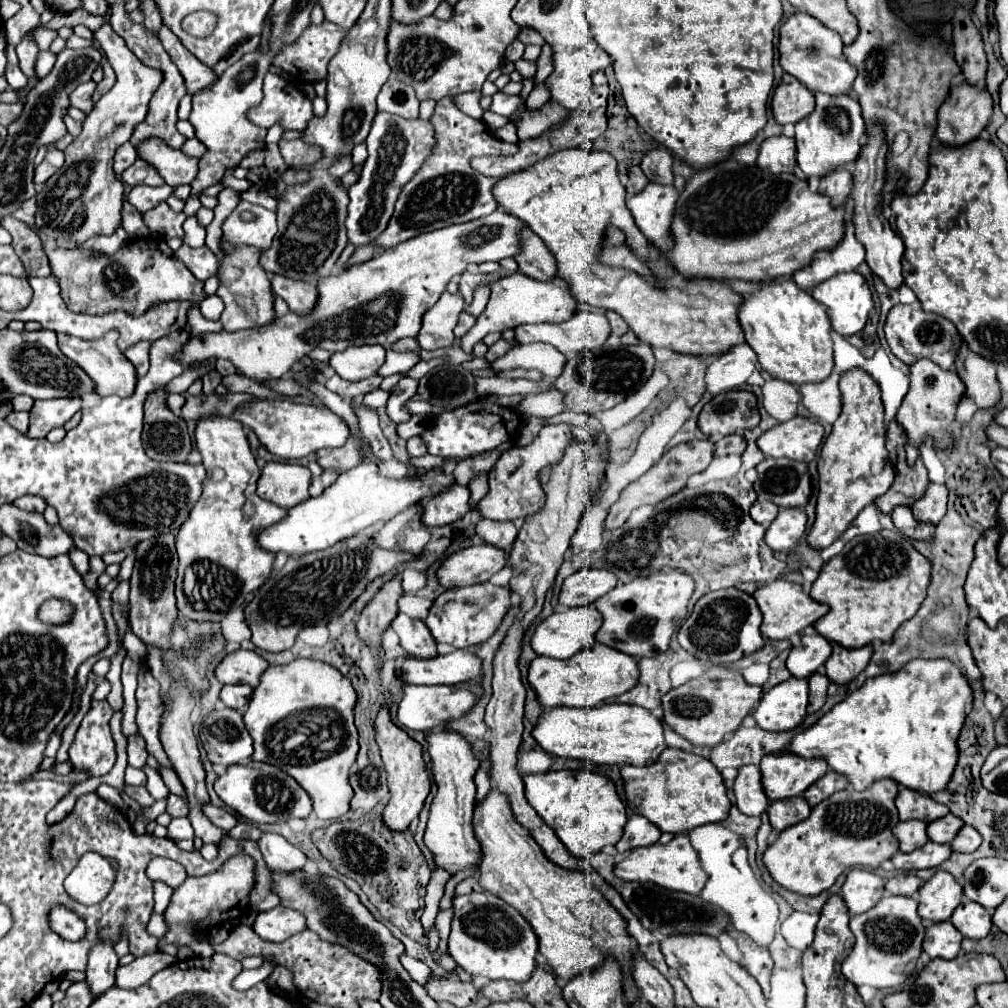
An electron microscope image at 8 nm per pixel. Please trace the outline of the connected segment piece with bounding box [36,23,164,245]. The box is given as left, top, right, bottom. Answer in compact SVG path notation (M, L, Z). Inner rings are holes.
M110 23L94 31L94 37L116 73L116 85L88 113L82 133L64 149L66 161L62 169L54 173L38 193L36 225L60 245L68 245L70 241L84 243L96 235L110 235L120 225L124 187L112 169L112 157L116 147L126 143L134 127L144 121L148 103L164 77L162 71L140 63L122 37L114 33ZM52 231L56 231L56 235L52 235Z

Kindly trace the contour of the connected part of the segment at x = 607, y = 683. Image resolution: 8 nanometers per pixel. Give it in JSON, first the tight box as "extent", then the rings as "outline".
{"extent":[528,643,638,707],"outline":[[[594,643],[592,647],[564,661],[552,657],[536,657],[530,663],[528,681],[534,687],[542,707],[596,707],[614,695],[632,689],[632,685],[638,681],[638,665],[634,657],[626,657],[626,653],[618,653],[616,649],[610,649],[602,643]]]}

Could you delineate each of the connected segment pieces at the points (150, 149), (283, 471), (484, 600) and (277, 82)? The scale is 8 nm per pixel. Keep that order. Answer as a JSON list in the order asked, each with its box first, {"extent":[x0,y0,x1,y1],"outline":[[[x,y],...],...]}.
[{"extent":[138,139,198,185],"outline":[[[158,139],[144,141],[138,147],[138,155],[150,165],[158,167],[158,173],[168,185],[190,185],[198,175],[198,159],[182,155],[178,149],[170,149]]]},{"extent":[258,463,310,509],"outline":[[[276,463],[264,465],[258,479],[258,495],[278,507],[290,509],[310,497],[310,471],[302,465]]]},{"extent":[426,581,510,649],"outline":[[[486,581],[480,585],[444,591],[434,601],[426,617],[426,627],[430,629],[436,643],[448,643],[454,649],[468,649],[472,645],[486,641],[496,631],[508,609],[510,609],[510,591]]]},{"extent":[250,73,312,131],"outline":[[[266,73],[264,99],[260,107],[250,111],[250,121],[258,127],[282,125],[284,131],[300,131],[312,117],[312,101],[290,81],[280,75]]]}]

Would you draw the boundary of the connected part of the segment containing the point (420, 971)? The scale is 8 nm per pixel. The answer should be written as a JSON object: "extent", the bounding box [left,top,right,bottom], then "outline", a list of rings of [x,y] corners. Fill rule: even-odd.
{"extent":[400,953,430,985],"outline":[[[402,953],[402,955],[400,955],[400,963],[402,963],[402,965],[404,965],[404,969],[412,975],[412,979],[414,979],[414,981],[418,981],[420,985],[424,985],[424,983],[426,983],[426,979],[428,979],[428,975],[430,975],[430,969],[428,969],[422,961],[418,961],[418,959],[410,957],[408,953]]]}

